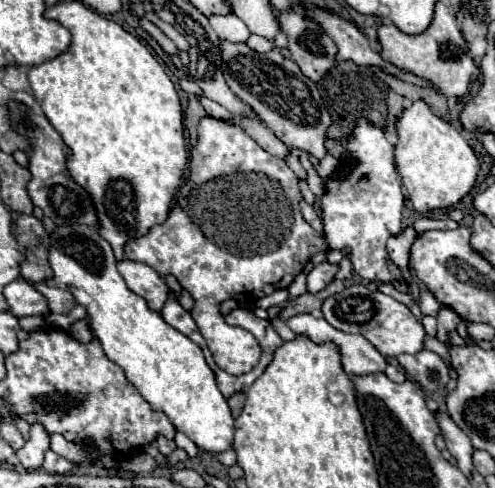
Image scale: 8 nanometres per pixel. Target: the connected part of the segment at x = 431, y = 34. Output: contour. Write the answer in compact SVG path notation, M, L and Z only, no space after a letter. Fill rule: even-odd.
M437 1L431 25L419 35L407 35L399 31L393 23L383 23L379 27L379 43L383 47L381 57L403 71L411 71L423 79L429 79L445 97L463 97L469 93L471 83L479 77L479 69L467 51L467 41L457 27L457 19L449 9Z

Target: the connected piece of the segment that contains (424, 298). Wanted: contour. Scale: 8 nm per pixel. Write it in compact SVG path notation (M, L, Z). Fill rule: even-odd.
M431 291L419 293L419 307L421 307L423 315L437 315L439 313L439 301L431 295Z

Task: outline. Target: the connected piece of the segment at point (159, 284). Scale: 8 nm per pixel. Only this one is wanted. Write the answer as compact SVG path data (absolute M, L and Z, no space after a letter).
M129 259L119 261L117 269L133 293L143 297L153 311L161 311L163 303L167 301L169 287L157 271L153 271L145 263L137 263L137 261L129 261Z

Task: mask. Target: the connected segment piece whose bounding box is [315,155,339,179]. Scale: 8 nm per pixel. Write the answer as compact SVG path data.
M327 155L325 159L321 159L321 161L319 161L319 167L315 167L315 169L317 169L317 173L319 173L323 179L327 179L327 177L331 175L331 171L337 167L337 163L339 163L339 159L337 159L337 157Z

